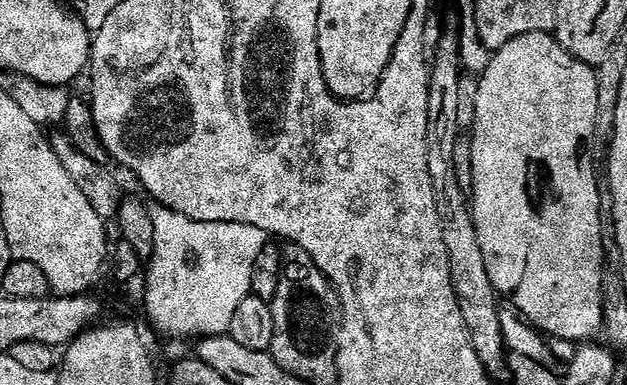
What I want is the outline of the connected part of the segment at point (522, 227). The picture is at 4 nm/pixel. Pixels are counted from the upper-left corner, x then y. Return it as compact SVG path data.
M530 31L521 37L513 37L513 41L509 41L509 45L505 45L500 51L492 54L489 65L484 69L482 75L478 76L479 88L477 89L477 117L475 118L475 126L470 132L473 147L473 185L469 192L469 202L471 204L471 216L473 217L473 225L477 229L477 241L481 241L481 254L485 257L485 269L489 269L489 281L493 281L496 292L504 300L508 299L512 303L514 310L527 323L532 325L538 332L551 339L564 339L576 345L586 344L595 334L603 331L603 272L605 270L605 252L603 249L603 240L605 232L603 232L603 219L605 223L605 195L599 192L599 179L595 176L595 163L591 160L591 143L596 142L595 130L597 129L597 71L596 68L590 67L588 63L583 63L579 59L573 58L571 54L565 50L559 42L556 41L554 34L546 31Z

